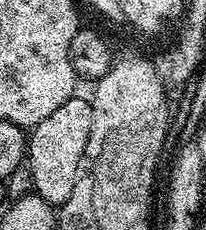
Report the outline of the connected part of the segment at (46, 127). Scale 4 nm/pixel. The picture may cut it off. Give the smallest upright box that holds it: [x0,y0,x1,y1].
[26,96,92,208]

